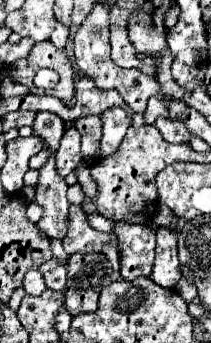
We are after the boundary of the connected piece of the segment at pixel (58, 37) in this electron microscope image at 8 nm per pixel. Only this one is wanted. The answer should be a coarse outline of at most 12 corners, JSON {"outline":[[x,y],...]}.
{"outline":[[56,23],[50,41],[56,47],[66,47],[70,27]]}

